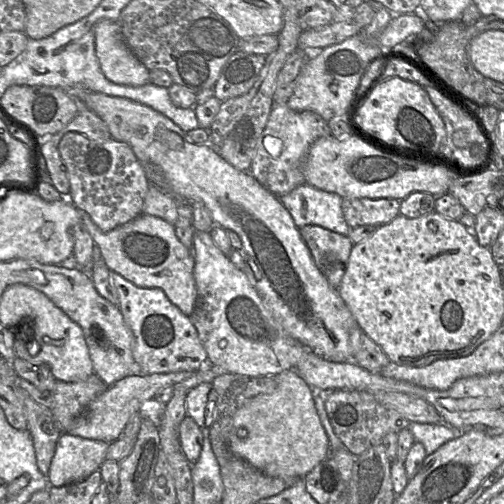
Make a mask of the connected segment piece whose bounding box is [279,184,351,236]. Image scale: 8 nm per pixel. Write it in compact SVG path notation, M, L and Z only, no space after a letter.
M302 184L279 199L299 229L318 225L347 236L351 230L343 215L343 198L338 194Z

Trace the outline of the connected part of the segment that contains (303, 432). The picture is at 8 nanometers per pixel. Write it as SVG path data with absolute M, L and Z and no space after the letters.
M295 369L275 375L277 388L273 393L260 394L247 400L233 416L228 437L231 451L253 467L271 477L304 477L316 465L329 456L329 437L316 410L314 389Z

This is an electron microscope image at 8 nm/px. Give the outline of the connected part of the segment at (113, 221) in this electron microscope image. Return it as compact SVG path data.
M68 132L62 137L58 151L70 183L69 193L61 195L61 199L68 198L68 202L73 203L77 209L86 212L101 231L111 231L142 214L149 182L142 164L127 143L111 137L104 142L95 142L80 133Z

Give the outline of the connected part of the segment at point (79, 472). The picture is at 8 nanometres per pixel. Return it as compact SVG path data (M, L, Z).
M63 433L52 459L48 479L51 486L60 487L89 477L106 459L110 443Z

